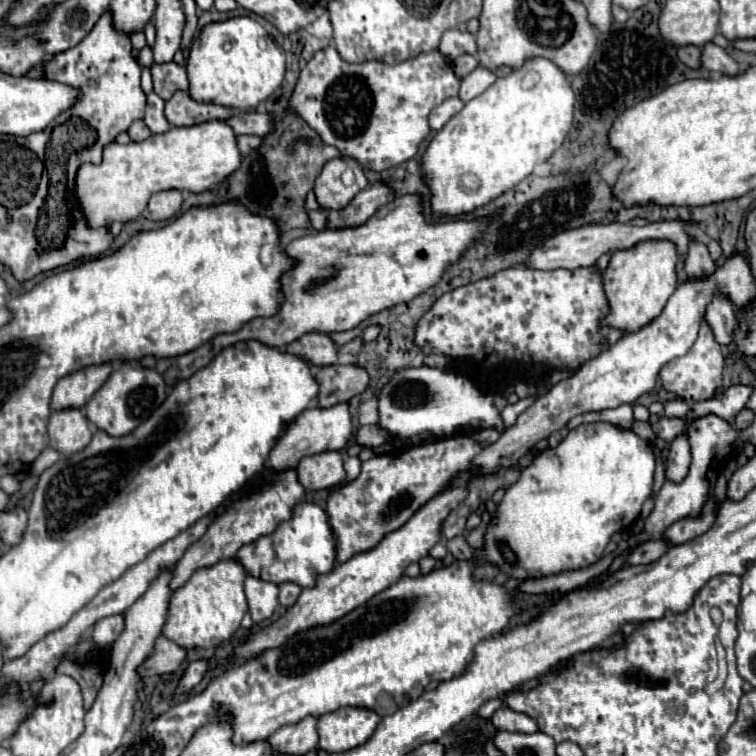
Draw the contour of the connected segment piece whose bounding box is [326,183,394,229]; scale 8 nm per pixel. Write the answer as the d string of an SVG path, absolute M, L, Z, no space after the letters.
M382 183L368 185L348 203L348 207L340 211L328 211L326 229L348 229L364 225L382 205L390 203L392 199L394 195L386 185Z

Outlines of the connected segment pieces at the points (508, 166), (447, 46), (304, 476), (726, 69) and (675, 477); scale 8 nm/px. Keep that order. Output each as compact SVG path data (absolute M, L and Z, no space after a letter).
M542 57L526 61L522 69L514 69L508 77L498 77L482 95L474 97L456 113L428 143L422 153L422 177L430 187L430 205L434 215L462 215L472 213L478 207L488 205L502 193L514 189L526 179L534 167L546 159L564 143L564 137L572 125L574 93L568 77L552 63Z
M450 29L442 35L442 41L440 41L440 47L438 51L444 53L444 51L476 51L476 41L474 41L474 35L470 35L468 31L458 31L458 29Z
M326 451L326 453L304 457L298 463L296 473L300 485L306 491L328 489L346 477L342 467L342 455L338 451Z
M714 43L702 47L702 67L708 71L718 71L728 77L736 77L740 73L738 63L732 59L732 55Z
M680 435L670 443L666 479L672 483L680 483L688 475L688 467L690 467L690 445L688 437Z

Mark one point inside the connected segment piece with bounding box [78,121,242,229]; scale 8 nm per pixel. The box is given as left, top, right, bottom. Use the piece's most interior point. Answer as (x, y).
(195, 159)

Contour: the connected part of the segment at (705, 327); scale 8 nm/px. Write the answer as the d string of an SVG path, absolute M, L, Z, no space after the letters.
M702 319L700 333L698 333L698 339L692 345L692 349L684 357L678 357L678 359L672 359L670 363L666 363L660 369L660 381L662 381L664 389L676 393L678 397L686 399L688 403L694 403L694 401L710 399L722 389L722 369L724 369L722 347L714 339L714 333L712 333L710 325L706 323L706 319Z

